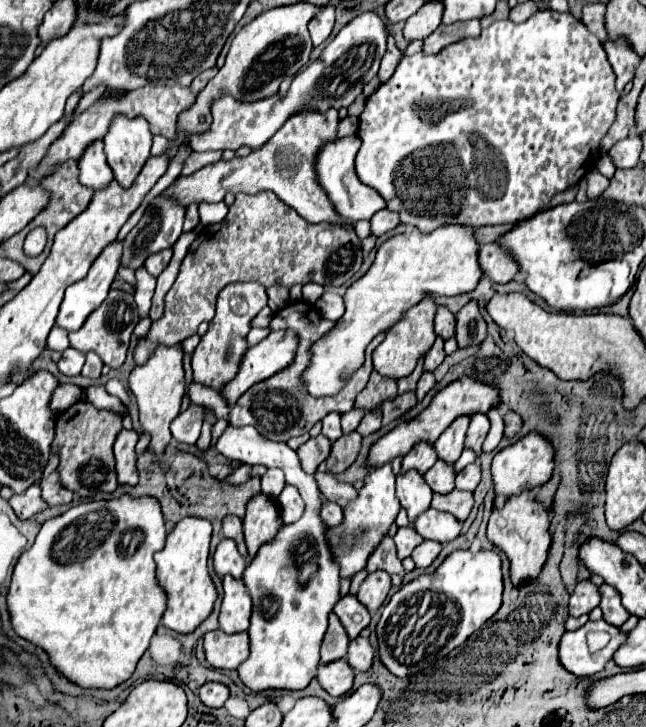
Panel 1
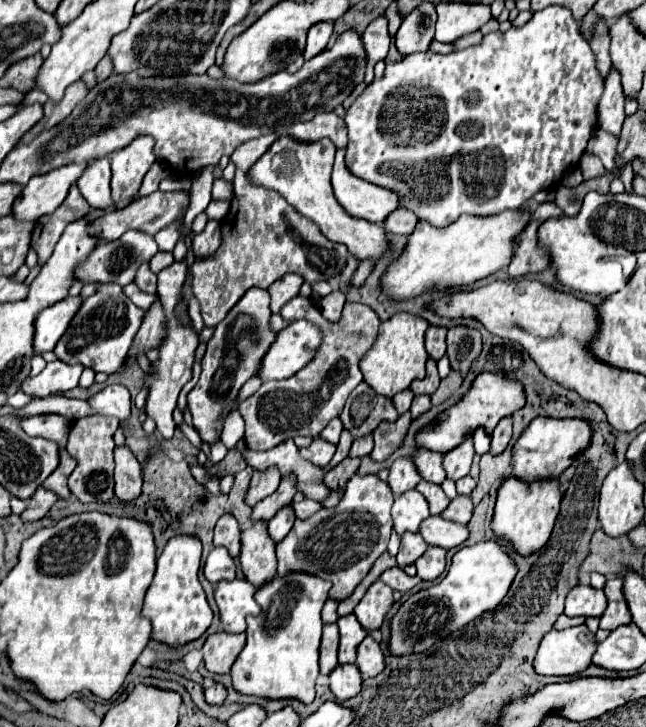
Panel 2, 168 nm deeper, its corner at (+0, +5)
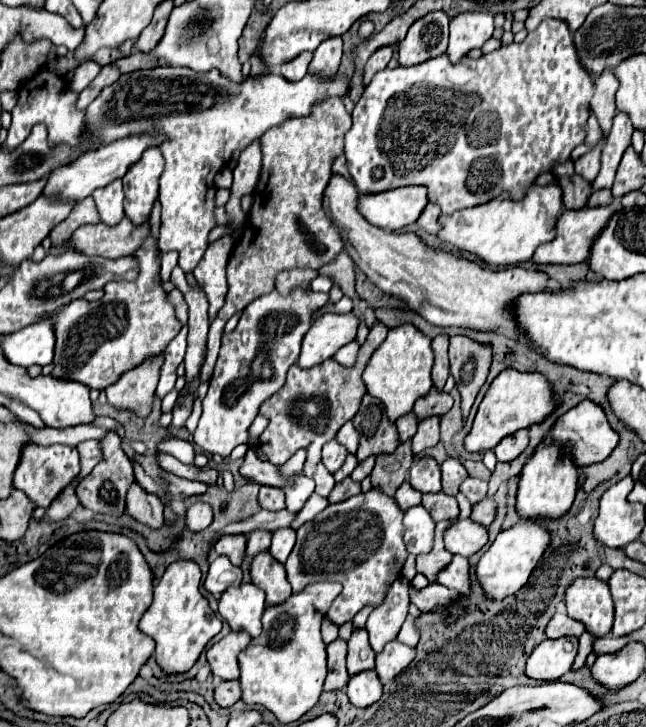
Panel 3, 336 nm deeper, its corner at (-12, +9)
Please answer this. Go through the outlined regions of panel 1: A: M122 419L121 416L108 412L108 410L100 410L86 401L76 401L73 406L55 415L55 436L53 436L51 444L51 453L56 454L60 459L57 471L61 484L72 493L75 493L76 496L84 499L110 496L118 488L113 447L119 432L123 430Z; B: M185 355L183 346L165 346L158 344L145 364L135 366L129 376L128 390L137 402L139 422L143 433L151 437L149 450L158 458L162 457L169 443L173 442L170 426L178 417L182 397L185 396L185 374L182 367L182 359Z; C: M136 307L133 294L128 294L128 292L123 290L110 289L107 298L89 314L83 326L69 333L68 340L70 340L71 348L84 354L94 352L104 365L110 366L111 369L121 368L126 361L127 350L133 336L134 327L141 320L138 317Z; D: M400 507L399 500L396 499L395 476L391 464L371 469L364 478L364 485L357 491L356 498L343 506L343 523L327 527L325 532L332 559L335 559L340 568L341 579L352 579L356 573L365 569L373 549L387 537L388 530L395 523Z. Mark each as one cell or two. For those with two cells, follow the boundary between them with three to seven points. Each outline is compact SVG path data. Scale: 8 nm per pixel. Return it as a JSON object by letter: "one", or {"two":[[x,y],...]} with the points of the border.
{"A":"one","B":"one","C":"one","D":"one"}

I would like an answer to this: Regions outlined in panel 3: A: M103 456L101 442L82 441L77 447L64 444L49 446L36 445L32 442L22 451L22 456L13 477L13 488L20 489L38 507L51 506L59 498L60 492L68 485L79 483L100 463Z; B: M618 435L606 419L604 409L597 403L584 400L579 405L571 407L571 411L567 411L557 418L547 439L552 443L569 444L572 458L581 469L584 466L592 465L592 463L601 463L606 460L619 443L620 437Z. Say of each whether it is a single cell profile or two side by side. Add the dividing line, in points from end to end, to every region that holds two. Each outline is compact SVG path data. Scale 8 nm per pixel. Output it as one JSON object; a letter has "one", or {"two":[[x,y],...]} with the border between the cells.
{"A":{"two":[[75,448],[80,469],[79,473],[72,480],[73,482]]},"B":"one"}

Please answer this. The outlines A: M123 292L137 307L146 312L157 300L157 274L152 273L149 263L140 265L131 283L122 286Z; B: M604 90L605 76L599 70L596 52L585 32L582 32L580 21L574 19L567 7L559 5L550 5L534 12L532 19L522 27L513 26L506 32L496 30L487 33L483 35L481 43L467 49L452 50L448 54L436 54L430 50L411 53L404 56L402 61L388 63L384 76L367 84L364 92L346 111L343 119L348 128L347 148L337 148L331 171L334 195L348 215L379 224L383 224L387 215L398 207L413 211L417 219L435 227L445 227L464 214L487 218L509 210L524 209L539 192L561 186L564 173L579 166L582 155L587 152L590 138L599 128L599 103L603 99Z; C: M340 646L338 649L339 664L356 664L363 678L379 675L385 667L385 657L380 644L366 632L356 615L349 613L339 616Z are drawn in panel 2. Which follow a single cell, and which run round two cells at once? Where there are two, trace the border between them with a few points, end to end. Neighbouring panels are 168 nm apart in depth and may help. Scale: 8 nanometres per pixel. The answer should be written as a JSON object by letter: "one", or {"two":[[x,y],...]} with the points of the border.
{"A":{"two":[[134,280],[145,292],[156,294]]},"B":{"two":[[346,148],[345,166],[360,178],[390,188],[397,195],[400,206]]},"C":{"two":[[367,633],[356,647],[355,663]]}}

